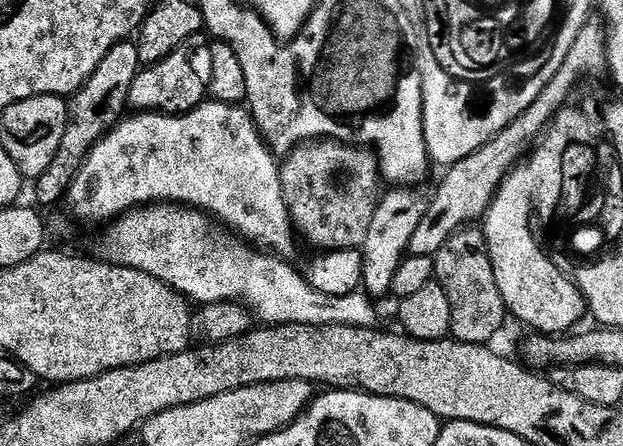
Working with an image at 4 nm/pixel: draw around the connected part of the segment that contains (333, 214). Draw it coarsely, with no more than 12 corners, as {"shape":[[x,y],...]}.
{"shape":[[302,142],[288,216],[324,252],[363,243],[382,197],[371,149]]}

